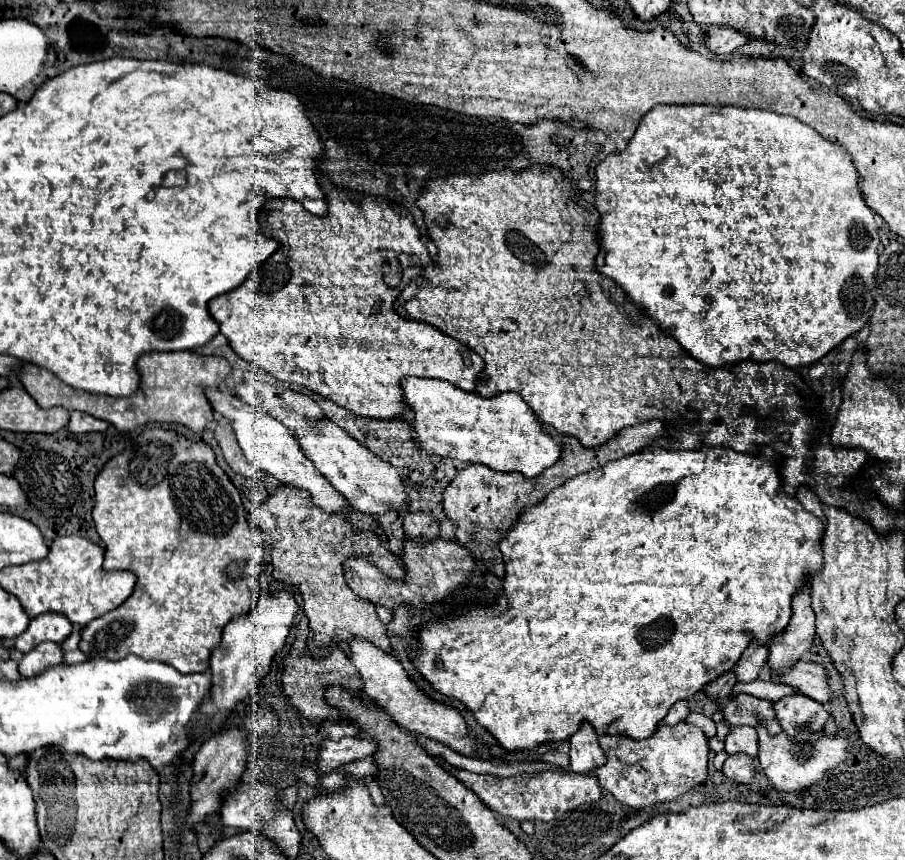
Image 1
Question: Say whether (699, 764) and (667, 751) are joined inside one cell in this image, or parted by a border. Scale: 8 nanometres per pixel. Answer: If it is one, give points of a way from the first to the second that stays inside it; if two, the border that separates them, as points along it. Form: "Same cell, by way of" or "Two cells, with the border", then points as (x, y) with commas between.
Same cell, by way of (683, 753)

